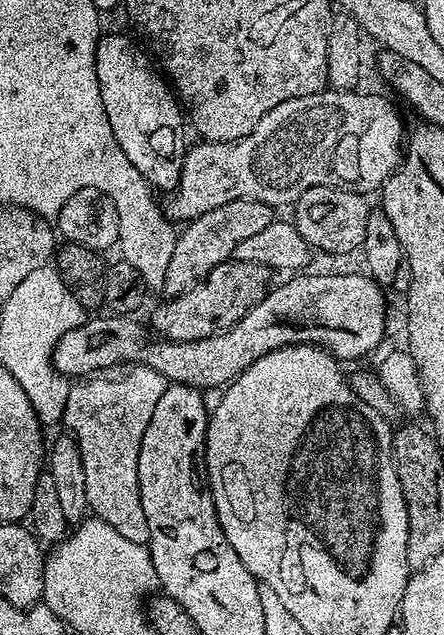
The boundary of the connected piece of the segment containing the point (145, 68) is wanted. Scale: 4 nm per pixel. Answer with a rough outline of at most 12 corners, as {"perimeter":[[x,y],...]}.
{"perimeter":[[131,38],[96,44],[112,136],[155,191],[180,180],[184,110]]}

